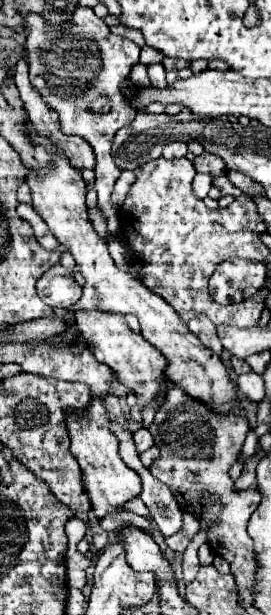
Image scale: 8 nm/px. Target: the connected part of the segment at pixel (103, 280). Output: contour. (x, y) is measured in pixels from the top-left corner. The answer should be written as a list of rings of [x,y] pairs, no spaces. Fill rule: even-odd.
[[[32,122],[26,124],[26,132],[28,132],[30,142],[34,146],[44,148],[48,154],[52,154],[51,158],[53,159],[48,168],[40,168],[40,170],[32,168],[30,174],[26,176],[26,182],[32,190],[32,206],[42,216],[42,220],[48,224],[48,228],[56,236],[56,240],[62,246],[66,246],[66,250],[74,256],[76,266],[78,266],[80,274],[84,276],[86,284],[82,286],[82,298],[76,302],[76,306],[68,308],[66,316],[32,320],[32,322],[24,322],[20,326],[16,324],[16,340],[50,338],[52,334],[60,334],[60,332],[68,330],[68,326],[64,326],[64,320],[66,318],[74,320],[74,312],[80,310],[80,306],[84,306],[84,308],[96,306],[98,310],[114,310],[114,312],[122,312],[122,314],[134,314],[140,320],[142,336],[156,350],[160,350],[164,354],[164,358],[168,360],[166,376],[176,386],[184,388],[186,394],[192,394],[194,398],[200,398],[202,402],[214,404],[214,408],[220,412],[228,412],[234,408],[242,410],[238,404],[238,398],[236,398],[236,388],[230,382],[230,376],[228,376],[222,360],[218,356],[214,356],[194,334],[188,332],[186,322],[176,318],[176,312],[172,306],[168,306],[168,302],[164,302],[158,294],[148,290],[128,270],[122,270],[114,264],[112,256],[108,254],[106,242],[96,234],[96,230],[88,218],[86,204],[84,204],[86,182],[82,180],[80,170],[74,168],[64,154],[52,153],[51,150],[58,150],[58,148],[54,146],[54,142],[50,138],[38,134]]]

